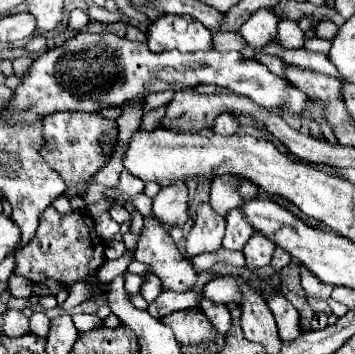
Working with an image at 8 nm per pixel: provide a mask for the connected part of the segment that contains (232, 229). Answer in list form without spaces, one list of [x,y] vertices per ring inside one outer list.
[[[236,208],[226,218],[226,234],[224,234],[222,246],[228,250],[242,250],[252,234],[254,234],[254,228],[246,220],[246,214],[240,212],[240,208]]]

